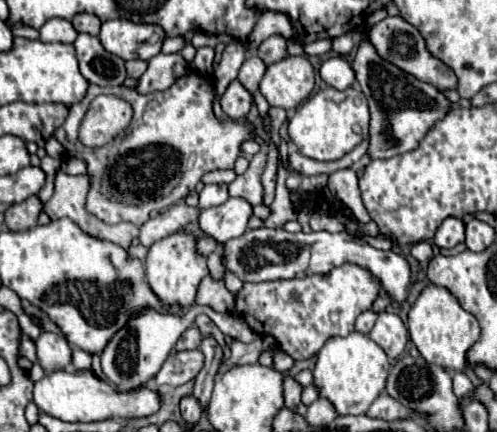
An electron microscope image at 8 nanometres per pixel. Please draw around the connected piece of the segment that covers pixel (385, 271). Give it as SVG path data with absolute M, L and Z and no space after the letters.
M266 227L248 229L244 235L222 243L222 257L226 259L226 269L244 283L278 281L278 279L328 273L332 271L332 265L342 265L350 261L370 269L372 275L380 279L382 289L394 301L404 301L410 291L410 265L404 257L400 257L394 251L374 249L372 245L350 233L326 233L326 231L288 233L284 229L266 229Z

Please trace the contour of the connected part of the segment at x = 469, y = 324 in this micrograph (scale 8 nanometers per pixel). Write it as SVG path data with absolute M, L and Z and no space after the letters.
M428 283L422 289L412 309L408 311L408 331L412 343L428 363L440 365L448 371L462 371L472 367L466 363L466 351L480 339L480 325L472 313L460 307L458 299L446 287Z

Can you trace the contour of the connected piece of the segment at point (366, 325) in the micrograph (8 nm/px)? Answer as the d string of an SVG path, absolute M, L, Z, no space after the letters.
M372 309L364 311L358 319L356 319L356 331L362 331L362 333L368 333L372 327L374 327L374 321L376 321L376 313Z

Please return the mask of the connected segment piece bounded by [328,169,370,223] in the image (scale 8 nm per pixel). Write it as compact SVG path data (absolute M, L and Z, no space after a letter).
M342 169L342 171L332 173L328 187L330 187L332 195L336 195L342 203L346 203L348 209L354 211L354 215L360 223L370 221L370 215L368 215L366 207L362 205L362 197L360 197L360 189L358 189L358 177L352 169Z

